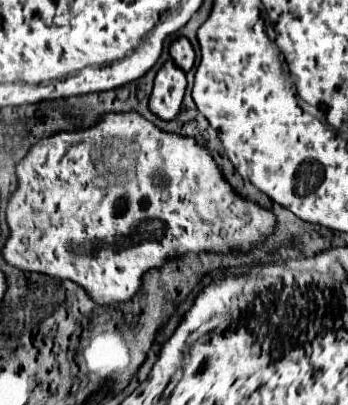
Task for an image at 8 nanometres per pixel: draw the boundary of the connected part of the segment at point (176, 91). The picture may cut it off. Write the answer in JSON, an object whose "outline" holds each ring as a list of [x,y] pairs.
{"outline":[[[166,60],[154,78],[150,110],[164,120],[172,120],[180,110],[184,92],[186,74],[172,60]]]}

